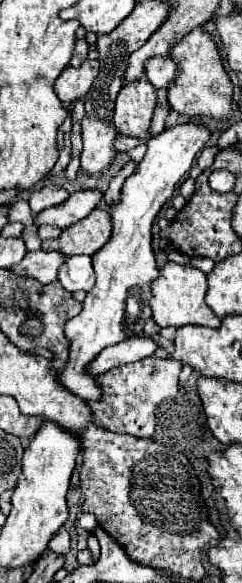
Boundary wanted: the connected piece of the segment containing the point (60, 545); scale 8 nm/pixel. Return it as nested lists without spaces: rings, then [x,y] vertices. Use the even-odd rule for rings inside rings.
[[[64,526],[52,537],[48,547],[56,553],[68,553],[71,550],[70,535]]]

